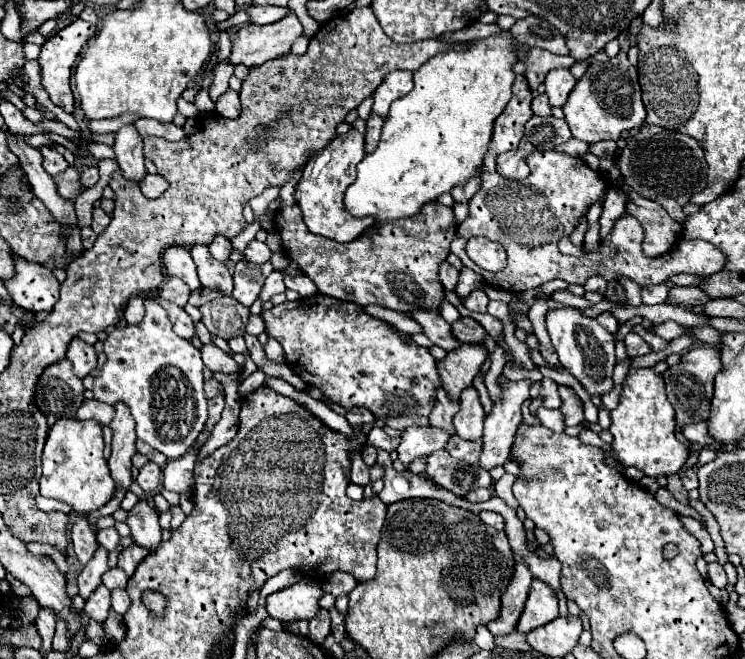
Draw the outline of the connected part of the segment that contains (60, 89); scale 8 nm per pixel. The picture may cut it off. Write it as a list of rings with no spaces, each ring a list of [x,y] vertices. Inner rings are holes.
[[[81,18],[73,20],[69,26],[65,26],[63,30],[59,30],[55,36],[47,38],[47,42],[41,48],[39,54],[39,64],[43,70],[43,86],[49,92],[49,98],[55,106],[63,108],[65,112],[73,112],[75,102],[73,102],[73,94],[69,88],[69,78],[71,78],[71,66],[75,64],[81,48],[89,42],[89,38],[95,34],[95,26],[91,22],[85,22]]]

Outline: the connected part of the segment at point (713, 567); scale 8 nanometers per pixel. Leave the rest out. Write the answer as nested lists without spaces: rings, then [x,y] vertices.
[[[713,562],[713,564],[707,566],[707,570],[709,570],[709,580],[711,580],[713,586],[717,586],[717,588],[725,588],[727,586],[727,576],[725,576],[723,566]]]

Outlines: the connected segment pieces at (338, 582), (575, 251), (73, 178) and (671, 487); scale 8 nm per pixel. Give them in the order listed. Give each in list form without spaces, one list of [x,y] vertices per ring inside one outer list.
[[[335,572],[335,576],[329,580],[331,582],[323,582],[323,588],[325,588],[325,592],[329,592],[333,596],[345,596],[357,586],[357,580],[351,574],[343,574],[343,572]]]
[[[564,237],[558,245],[561,253],[566,255],[573,255],[576,257],[582,257],[584,255],[583,250],[571,243],[568,237]]]
[[[69,166],[63,174],[59,174],[59,178],[55,178],[55,184],[59,186],[59,194],[63,194],[63,198],[67,200],[75,200],[85,188],[81,186],[79,180],[79,170],[75,166]]]
[[[675,474],[675,478],[667,478],[669,480],[669,484],[667,484],[667,490],[681,502],[681,504],[689,504],[689,494],[687,494],[687,490],[683,488],[683,484],[681,484],[681,480],[679,480],[679,476]]]

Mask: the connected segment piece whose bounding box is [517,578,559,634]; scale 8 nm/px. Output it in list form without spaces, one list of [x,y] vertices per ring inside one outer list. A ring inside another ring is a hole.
[[[533,578],[529,598],[527,598],[525,610],[519,618],[517,630],[527,634],[527,632],[555,620],[557,616],[559,616],[559,612],[557,612],[557,594],[555,594],[555,590],[551,590],[545,582],[539,582],[537,578]]]

